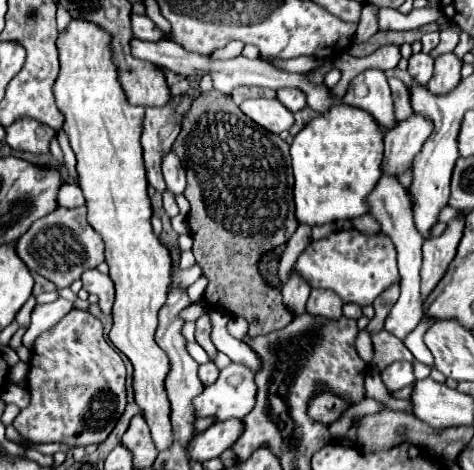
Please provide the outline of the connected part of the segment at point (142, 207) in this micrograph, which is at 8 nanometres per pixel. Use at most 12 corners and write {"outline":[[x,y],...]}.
{"outline":[[110,35],[58,37],[56,107],[116,285],[110,341],[158,451],[172,445],[156,345],[172,259],[154,235],[144,107]]}

